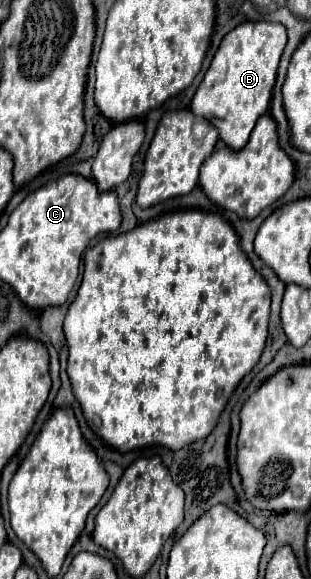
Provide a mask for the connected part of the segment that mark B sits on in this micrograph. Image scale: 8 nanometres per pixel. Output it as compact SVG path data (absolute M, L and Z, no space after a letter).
M245 21L225 35L211 67L193 95L191 111L217 127L221 141L239 151L247 145L255 121L269 111L271 89L277 77L277 65L287 43L287 31L281 23Z

